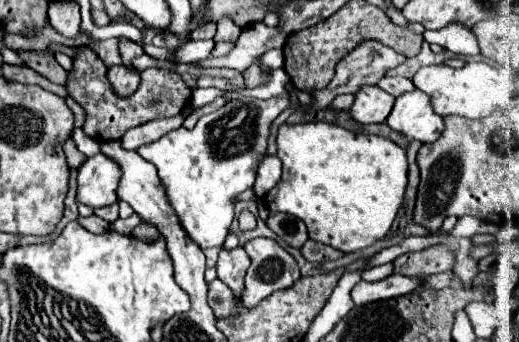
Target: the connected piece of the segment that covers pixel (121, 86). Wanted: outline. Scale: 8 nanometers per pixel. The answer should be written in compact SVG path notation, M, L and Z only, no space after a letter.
M123 64L109 68L109 82L119 96L131 96L139 86L139 78L141 74L135 68L127 68Z

